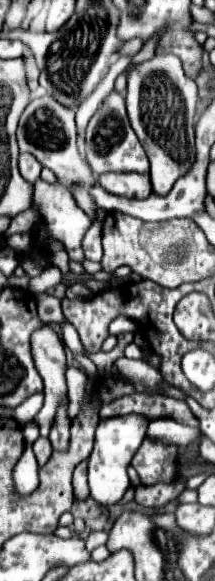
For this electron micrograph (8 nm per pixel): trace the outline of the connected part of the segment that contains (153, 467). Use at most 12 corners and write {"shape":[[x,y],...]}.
{"shape":[[145,440],[131,464],[143,484],[177,478],[177,446]]}

